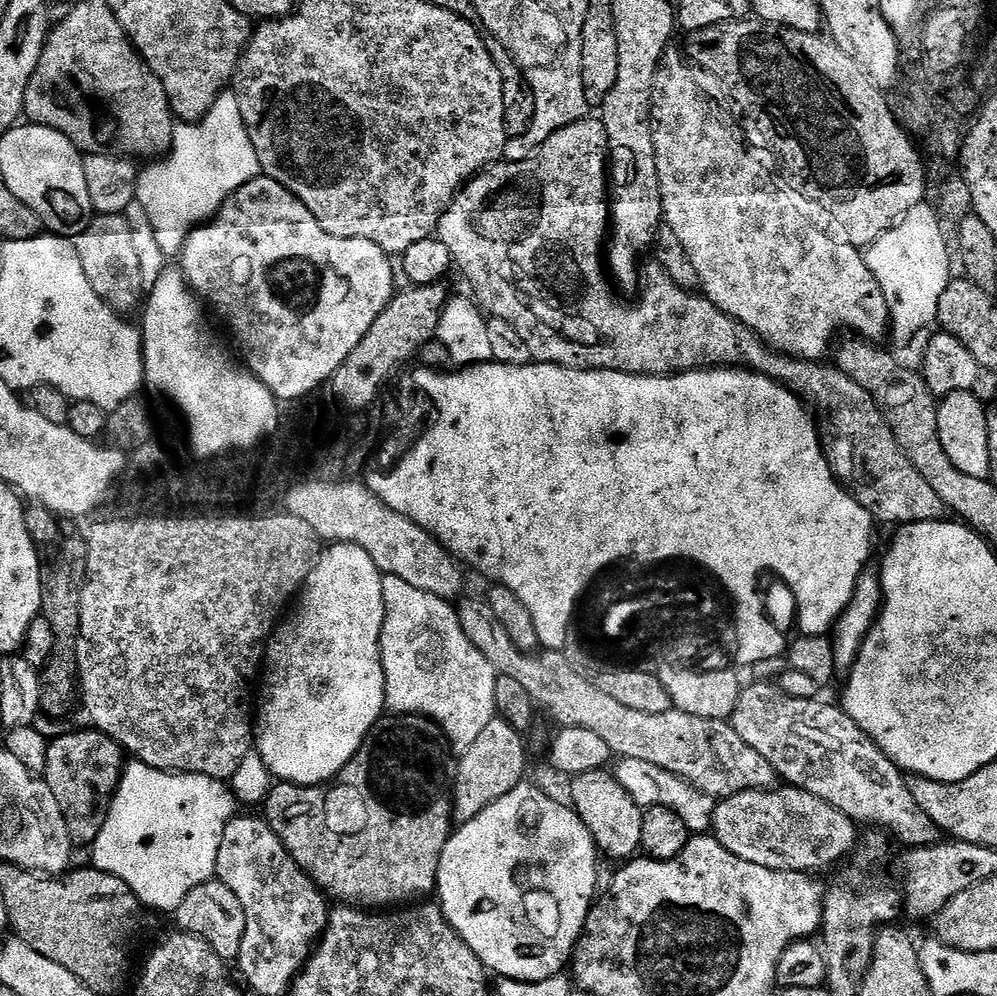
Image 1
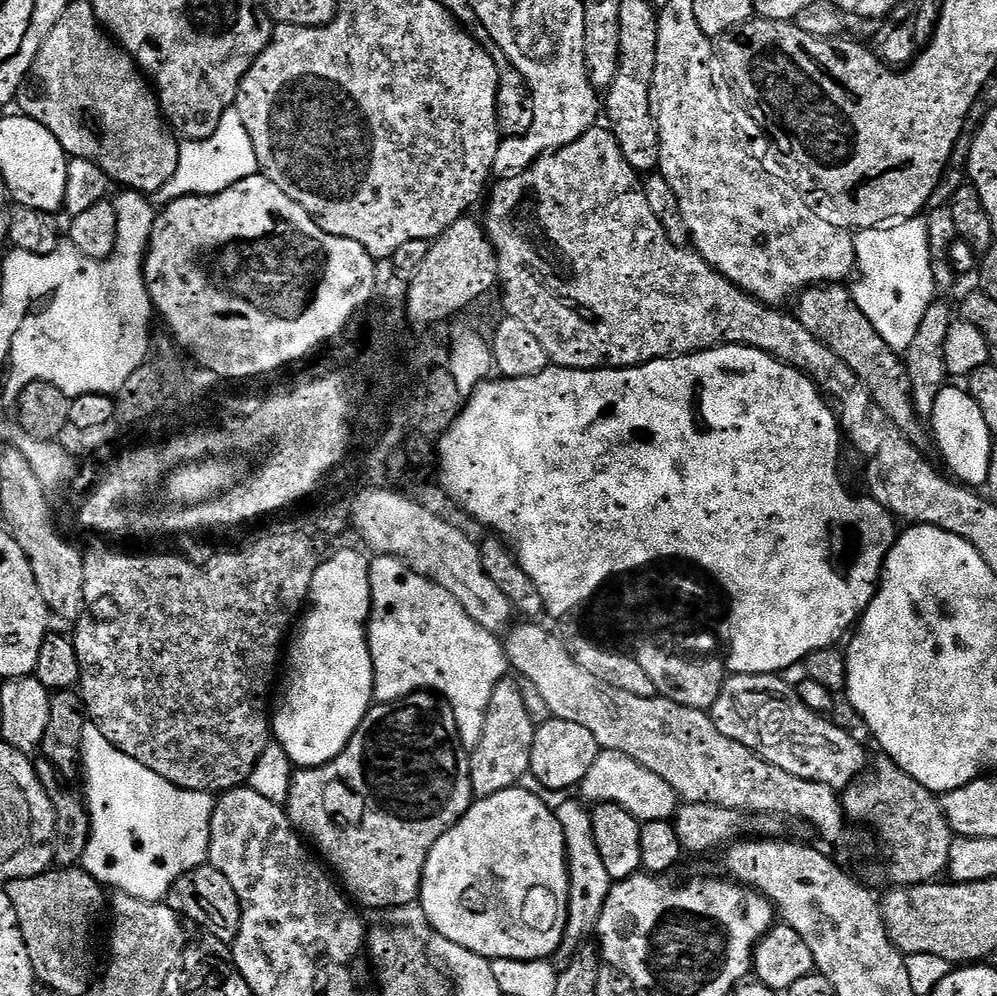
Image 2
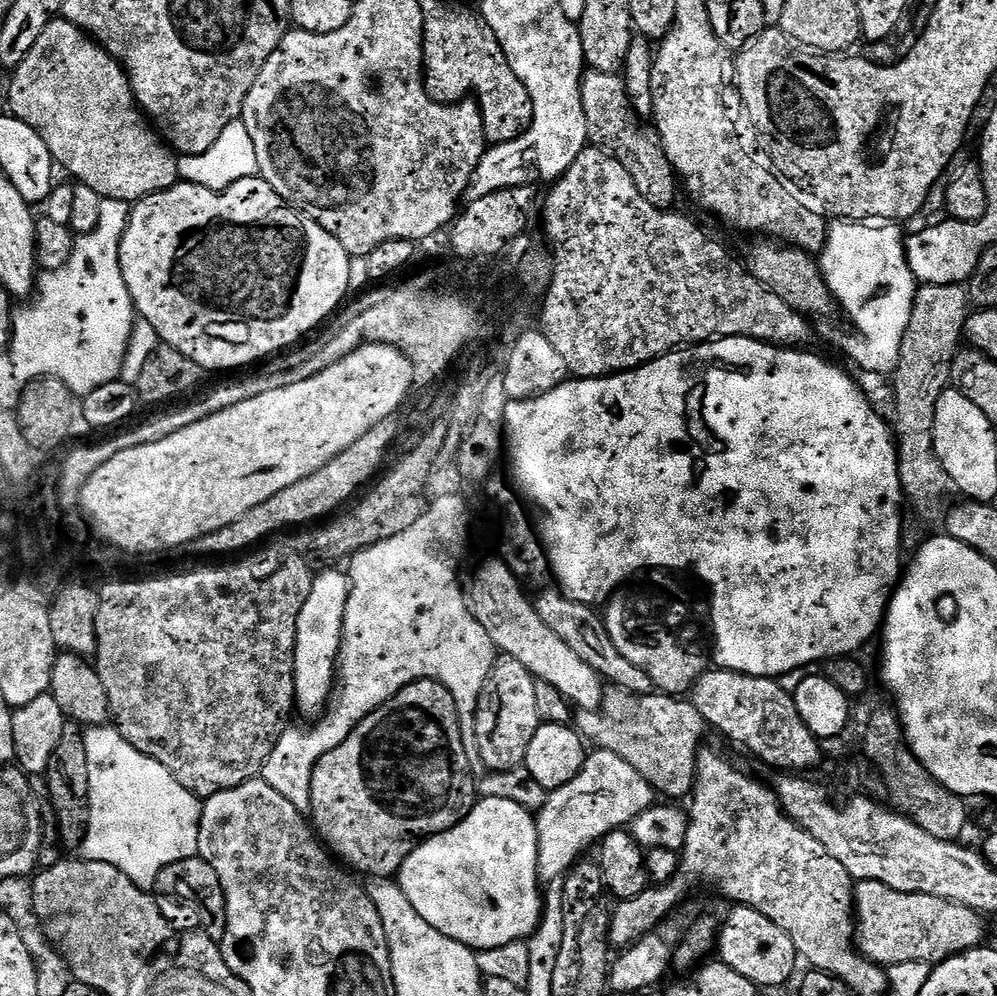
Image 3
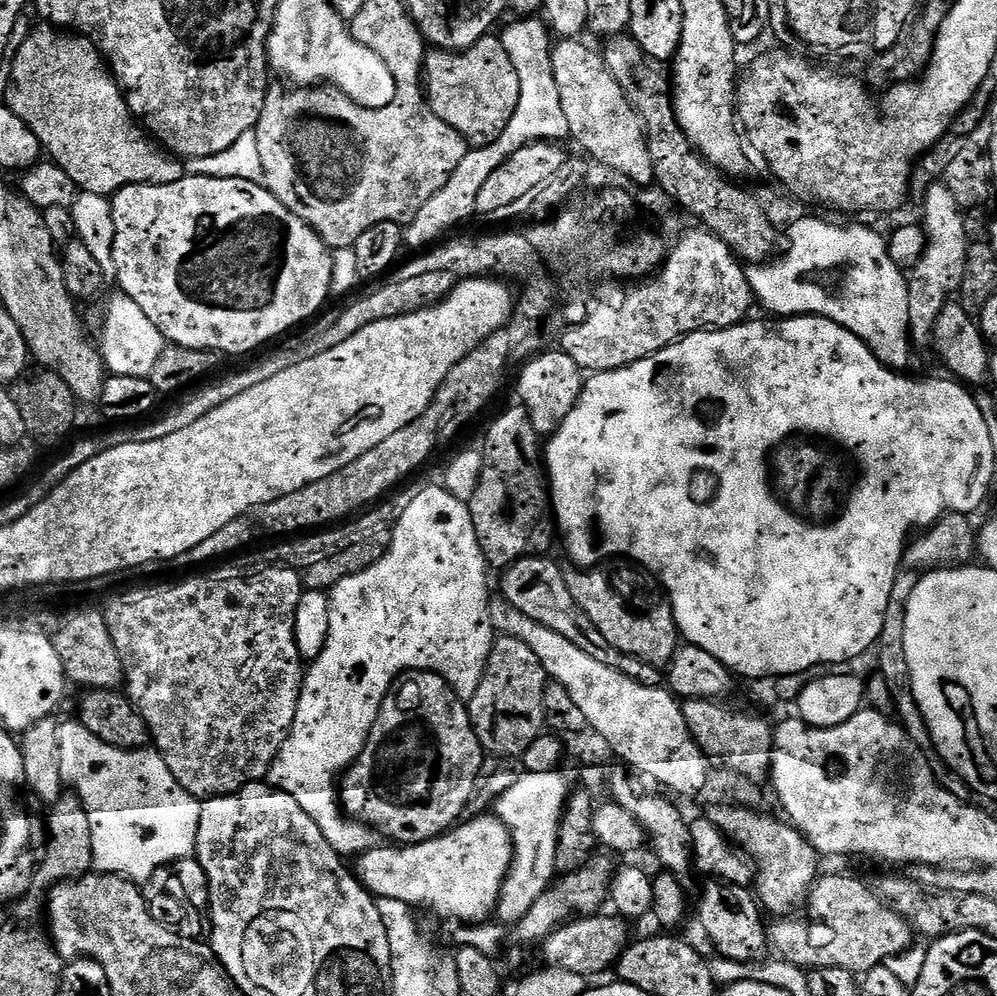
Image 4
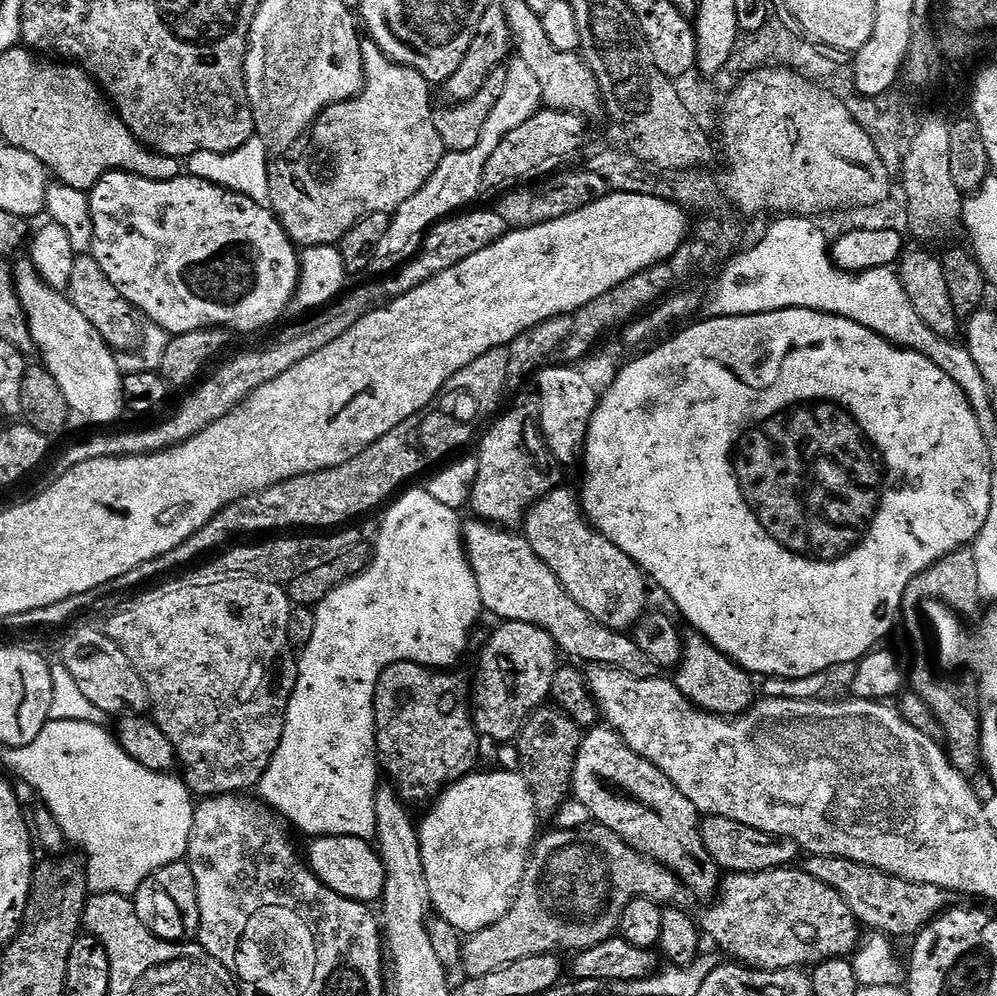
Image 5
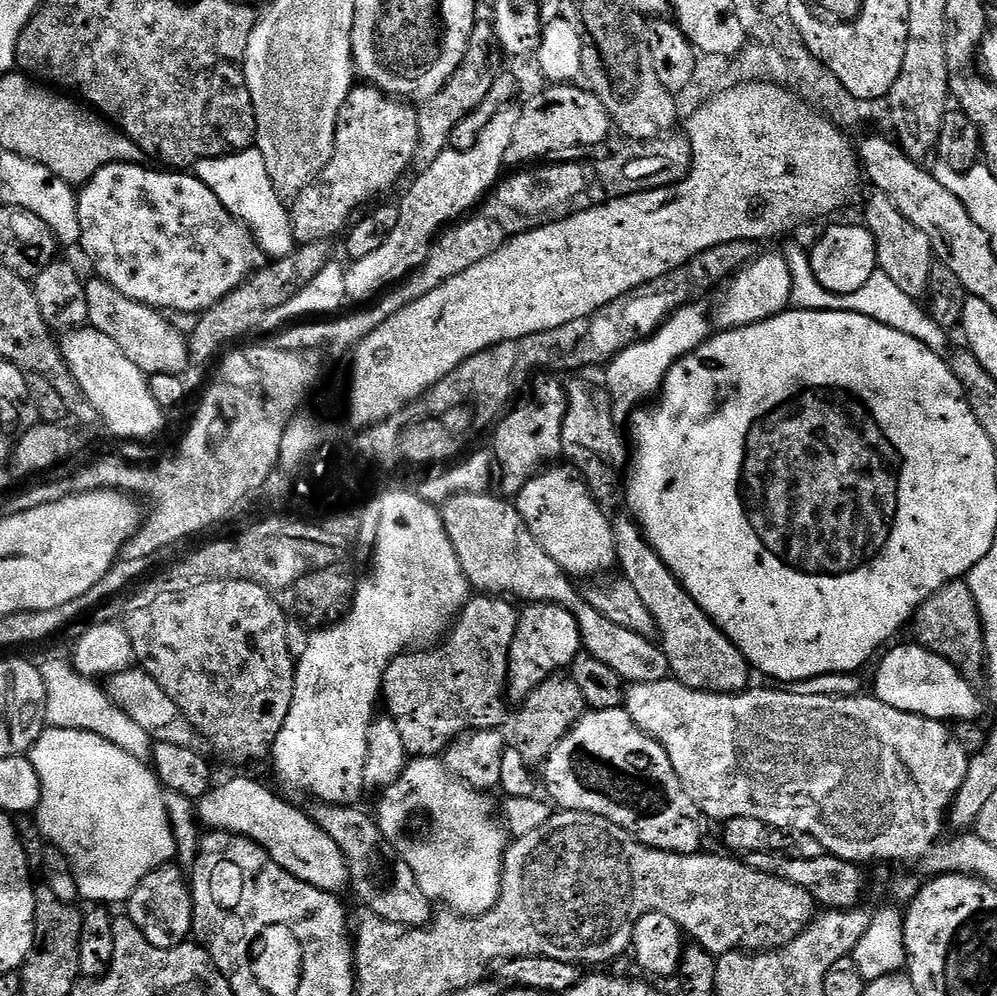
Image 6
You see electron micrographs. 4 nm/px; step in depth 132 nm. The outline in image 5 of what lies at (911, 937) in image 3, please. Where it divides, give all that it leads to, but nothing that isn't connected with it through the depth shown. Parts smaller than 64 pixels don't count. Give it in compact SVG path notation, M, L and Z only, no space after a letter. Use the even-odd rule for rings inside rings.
M796 866L775 868L769 872L725 875L718 899L709 903L707 908L708 912L699 913L698 916L703 935L707 939L709 936L721 948L719 951L725 957L755 968L757 972L777 972L783 968L803 969L805 966L826 962L830 958L848 958L856 952L862 940L862 925L850 906L846 906L842 894L838 894L838 890L830 890L830 886L818 882L818 878L810 878L810 874Z

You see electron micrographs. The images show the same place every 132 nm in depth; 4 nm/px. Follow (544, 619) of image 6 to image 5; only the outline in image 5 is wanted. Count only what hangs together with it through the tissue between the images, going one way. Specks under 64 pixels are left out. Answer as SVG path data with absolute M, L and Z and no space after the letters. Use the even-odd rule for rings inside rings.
M506 620L495 626L497 628L493 630L492 637L489 638L488 645L480 656L480 673L476 676L476 688L474 684L472 718L477 733L485 741L497 740L496 744L501 746L515 741L524 729L525 722L551 697L554 674L558 667L558 659L556 660L558 649L554 638L546 634L546 630L530 622Z

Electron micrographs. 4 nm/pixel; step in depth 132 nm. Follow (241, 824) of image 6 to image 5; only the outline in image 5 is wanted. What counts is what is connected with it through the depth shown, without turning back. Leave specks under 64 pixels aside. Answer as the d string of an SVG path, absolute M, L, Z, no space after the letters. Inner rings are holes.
M318 836L306 851L306 863L322 883L330 886L342 898L357 900L360 904L375 905L383 897L388 871L380 853L369 841L353 836Z

